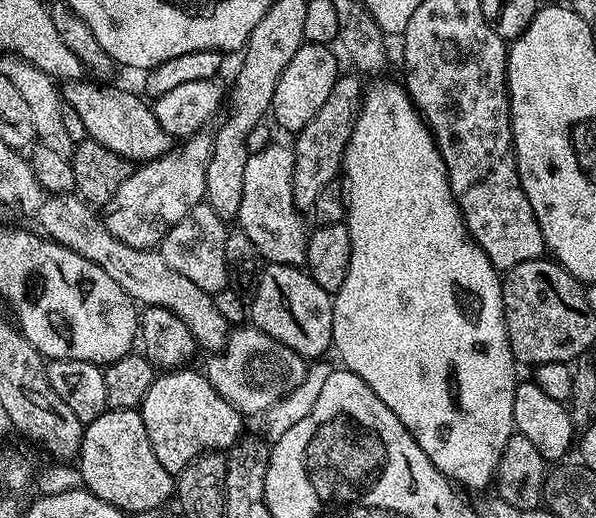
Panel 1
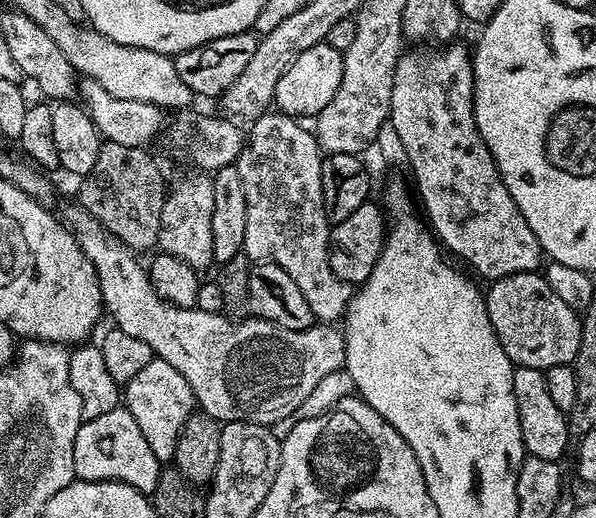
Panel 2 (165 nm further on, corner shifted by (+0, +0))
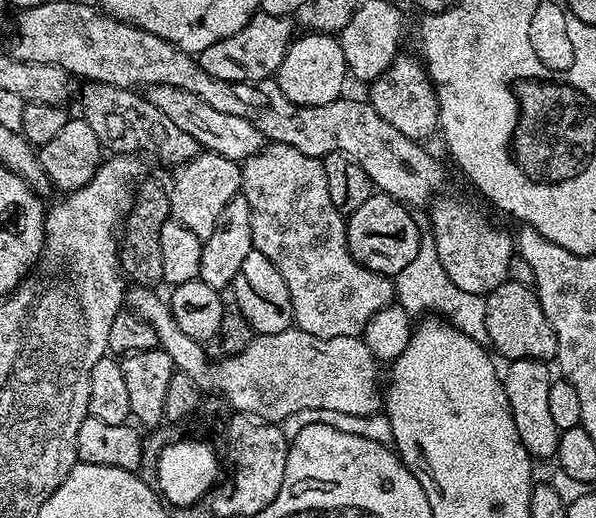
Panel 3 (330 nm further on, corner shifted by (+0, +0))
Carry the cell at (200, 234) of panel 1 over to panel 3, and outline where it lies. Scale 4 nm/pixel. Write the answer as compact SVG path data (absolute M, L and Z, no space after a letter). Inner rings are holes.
M207 150L179 165L175 169L176 177L172 180L172 188L170 184L167 189L171 219L186 226L186 230L192 230L202 242L210 238L210 234L214 234L214 226L218 226L218 214L222 214L226 202L241 195L240 170L241 165L237 161Z

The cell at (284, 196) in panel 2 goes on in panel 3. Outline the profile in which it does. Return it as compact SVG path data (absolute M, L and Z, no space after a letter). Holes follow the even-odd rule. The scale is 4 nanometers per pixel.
M265 143L260 151L255 152L250 158L246 158L242 162L240 170L240 187L242 194L246 198L246 202L250 202L250 230L252 231L252 247L257 252L266 254L266 258L270 258L270 262L274 262L274 270L278 270L278 274L282 274L282 278L286 278L286 290L290 290L290 302L292 303L292 318L295 327L305 330L308 334L314 334L320 338L334 337L350 337L360 336L371 320L377 319L381 315L380 312L389 303L394 300L394 284L387 276L379 276L374 270L366 270L366 266L362 266L350 254L350 248L346 242L346 223L345 213L338 211L330 202L330 190L326 190L326 170L323 163L317 157L310 154L302 154L302 150L294 150L294 146L286 146L285 144Z

